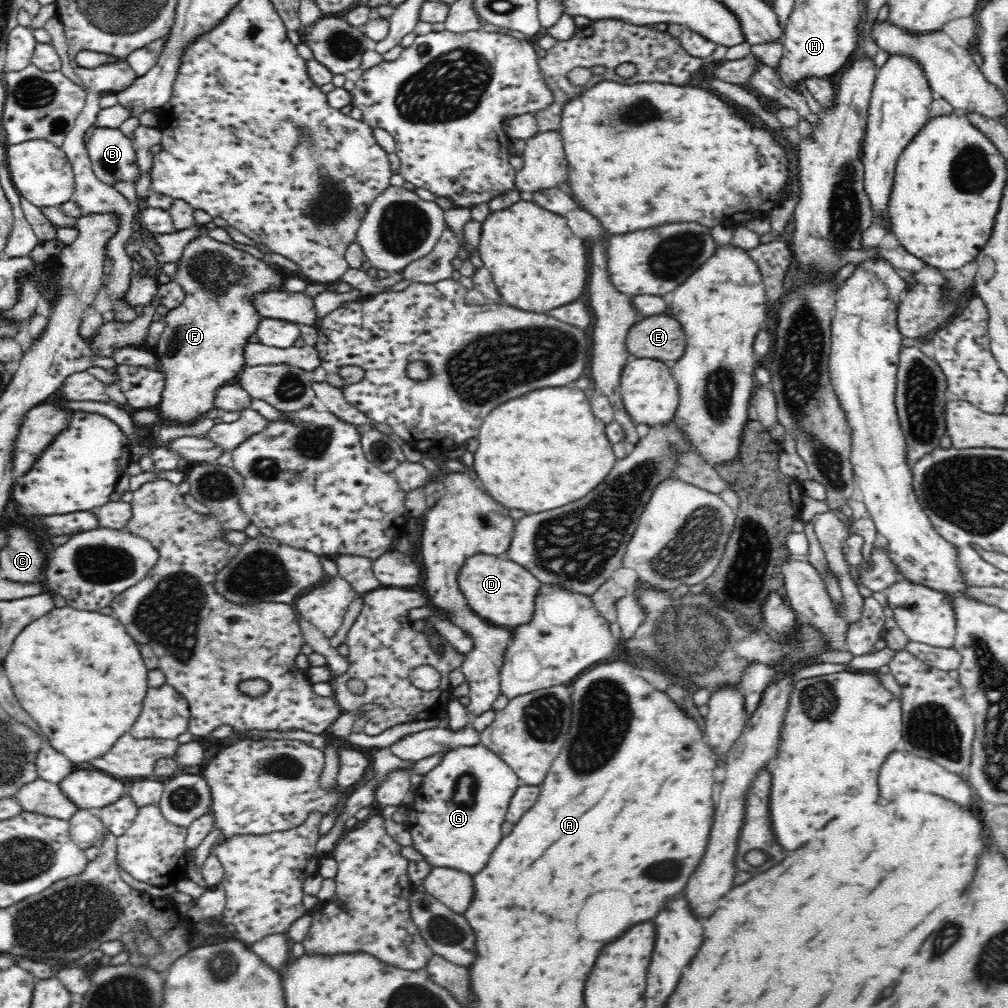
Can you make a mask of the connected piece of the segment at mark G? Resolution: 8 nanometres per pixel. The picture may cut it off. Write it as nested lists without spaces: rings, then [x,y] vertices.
[[[482,744],[458,746],[423,776],[418,796],[408,806],[412,817],[402,826],[410,831],[414,849],[434,867],[478,874],[502,840],[508,804],[521,785],[518,775]]]

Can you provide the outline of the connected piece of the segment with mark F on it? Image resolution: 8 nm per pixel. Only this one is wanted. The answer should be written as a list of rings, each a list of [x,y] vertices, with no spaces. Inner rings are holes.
[[[206,234],[186,244],[173,277],[184,289],[185,297],[182,304],[169,309],[166,314],[166,326],[153,351],[160,370],[165,374],[164,390],[158,404],[161,420],[190,425],[200,420],[211,408],[216,408],[216,390],[224,384],[236,382],[237,375],[245,365],[244,346],[248,344],[248,338],[256,334],[256,328],[263,320],[250,296],[280,288],[286,277],[278,267]]]

